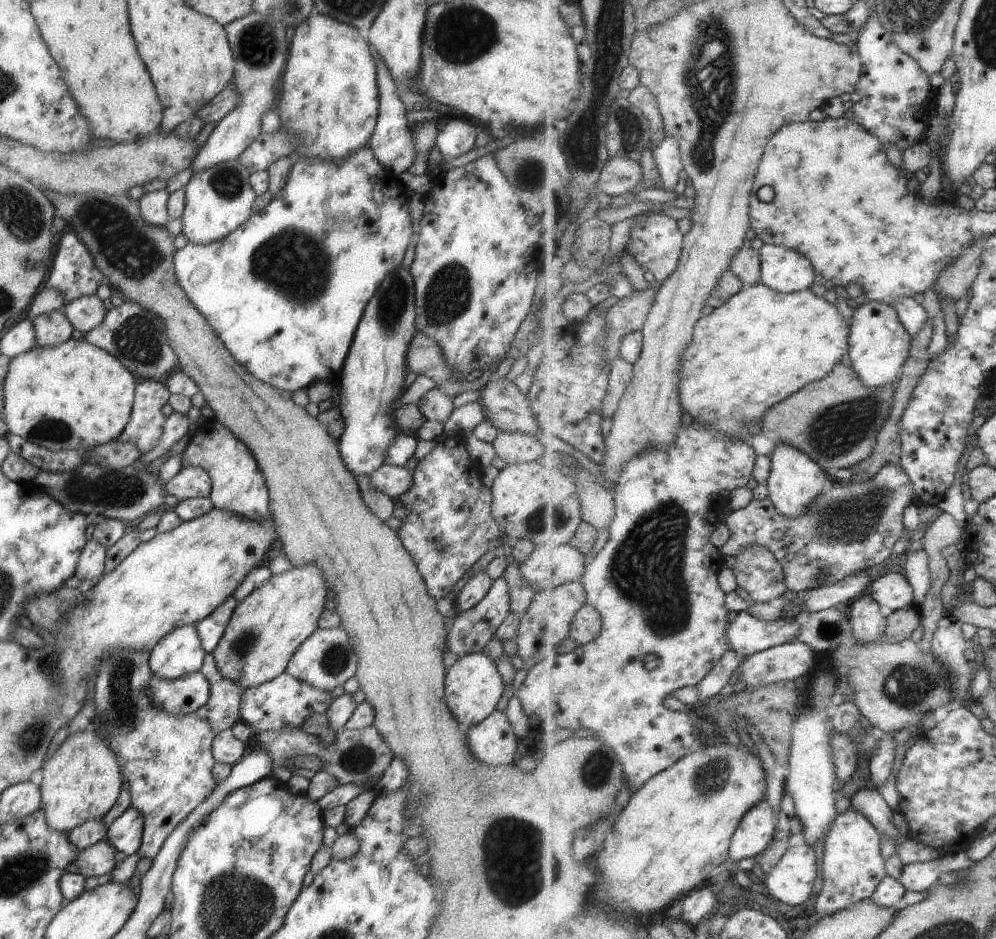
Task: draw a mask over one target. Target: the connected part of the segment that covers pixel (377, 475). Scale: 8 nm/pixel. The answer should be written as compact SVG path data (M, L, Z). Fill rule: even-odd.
M382 465L367 474L369 486L389 498L399 497L411 486L411 472L405 466Z

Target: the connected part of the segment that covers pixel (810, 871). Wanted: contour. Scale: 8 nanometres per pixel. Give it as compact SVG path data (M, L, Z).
M795 846L769 869L765 886L769 896L790 906L807 902L817 880L817 856L811 846Z

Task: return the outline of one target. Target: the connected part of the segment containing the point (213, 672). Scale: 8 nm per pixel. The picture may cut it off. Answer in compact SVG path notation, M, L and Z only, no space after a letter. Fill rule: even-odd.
M210 653L205 654L203 664L198 672L201 672L209 682L206 720L213 733L219 733L240 720L239 700L241 700L244 689L219 674Z

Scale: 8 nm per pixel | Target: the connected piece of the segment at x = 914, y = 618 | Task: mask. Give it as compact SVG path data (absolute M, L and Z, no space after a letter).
M914 605L907 610L887 612L887 630L884 640L901 643L911 639L913 632L922 626L920 609Z

